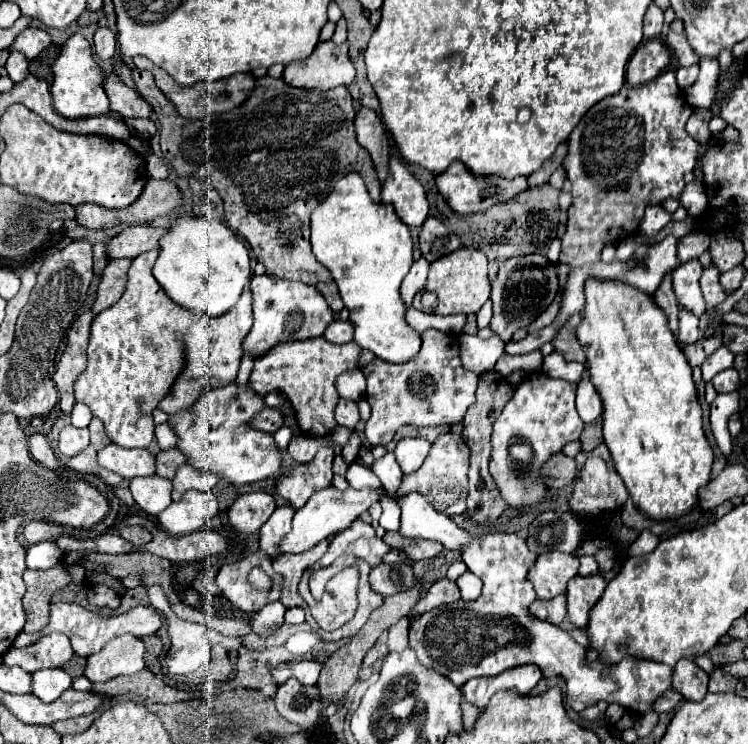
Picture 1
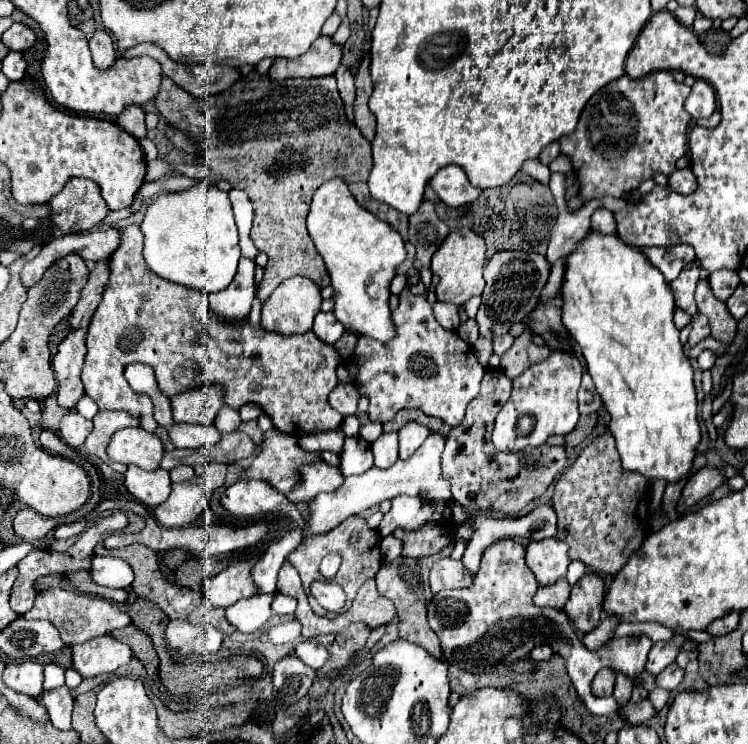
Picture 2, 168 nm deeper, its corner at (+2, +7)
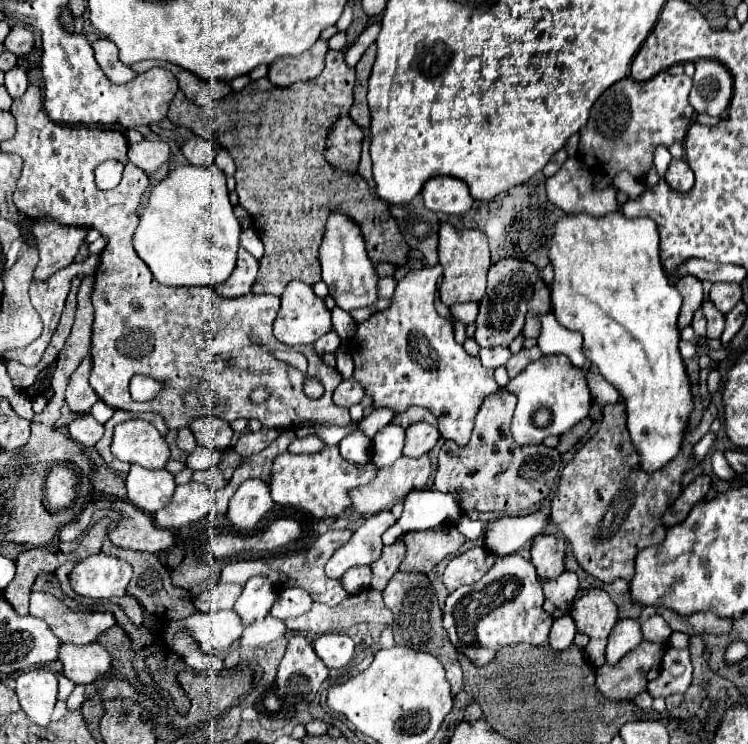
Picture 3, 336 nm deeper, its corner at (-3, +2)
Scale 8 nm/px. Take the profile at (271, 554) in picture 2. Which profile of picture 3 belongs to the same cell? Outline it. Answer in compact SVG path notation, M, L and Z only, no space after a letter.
M252 576L246 582L244 592L236 600L234 610L240 614L240 618L248 626L270 612L276 596L278 596L278 590L274 588L274 582L268 576Z

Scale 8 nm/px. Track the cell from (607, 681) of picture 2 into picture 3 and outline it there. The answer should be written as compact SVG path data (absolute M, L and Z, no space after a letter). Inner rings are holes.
M642 642L628 652L618 664L604 664L596 670L596 688L610 700L632 700L646 690L648 670L662 662L666 644ZM662 656L662 658L660 658Z

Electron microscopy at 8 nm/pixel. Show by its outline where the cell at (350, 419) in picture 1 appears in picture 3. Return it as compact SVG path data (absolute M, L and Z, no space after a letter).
M344 380L336 390L334 390L334 404L342 406L342 408L350 408L354 404L360 404L360 400L364 398L364 390L360 388L360 384L356 384L356 380Z

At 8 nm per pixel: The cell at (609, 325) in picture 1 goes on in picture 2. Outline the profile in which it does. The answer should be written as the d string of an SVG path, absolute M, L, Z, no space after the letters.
M589 229L589 233L575 245L575 249L565 257L565 277L561 283L561 291L559 291L561 299L563 299L563 325L567 329L567 333L575 339L575 343L581 347L581 353L587 361L587 371L593 377L593 383L603 399L603 407L609 411L611 415L611 423L609 423L609 431L613 433L615 441L617 441L617 451L621 455L623 467L637 471L641 475L645 475L647 479L665 479L665 481L679 481L693 465L695 459L695 451L697 445L701 441L701 429L697 423L697 397L695 397L695 387L693 387L693 369L689 359L683 353L683 345L679 341L679 329L673 323L673 313L675 313L675 301L673 301L673 291L669 289L669 283L665 281L665 277L659 273L659 269L655 269L651 265L651 261L639 251L639 247L633 247L629 243L625 243L617 233L601 233L595 229Z

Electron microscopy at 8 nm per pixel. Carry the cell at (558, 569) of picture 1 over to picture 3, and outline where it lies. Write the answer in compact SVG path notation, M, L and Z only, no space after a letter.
M538 536L532 544L532 564L542 580L558 580L564 572L566 540L558 536Z

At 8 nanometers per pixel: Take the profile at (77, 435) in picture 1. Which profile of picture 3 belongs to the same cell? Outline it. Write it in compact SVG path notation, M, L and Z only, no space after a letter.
M82 414L82 416L78 416L76 420L70 422L68 428L70 428L70 436L72 436L72 440L78 442L78 444L82 444L84 448L94 446L94 444L102 438L102 434L104 434L104 426L98 424L96 420L92 420L90 414Z

